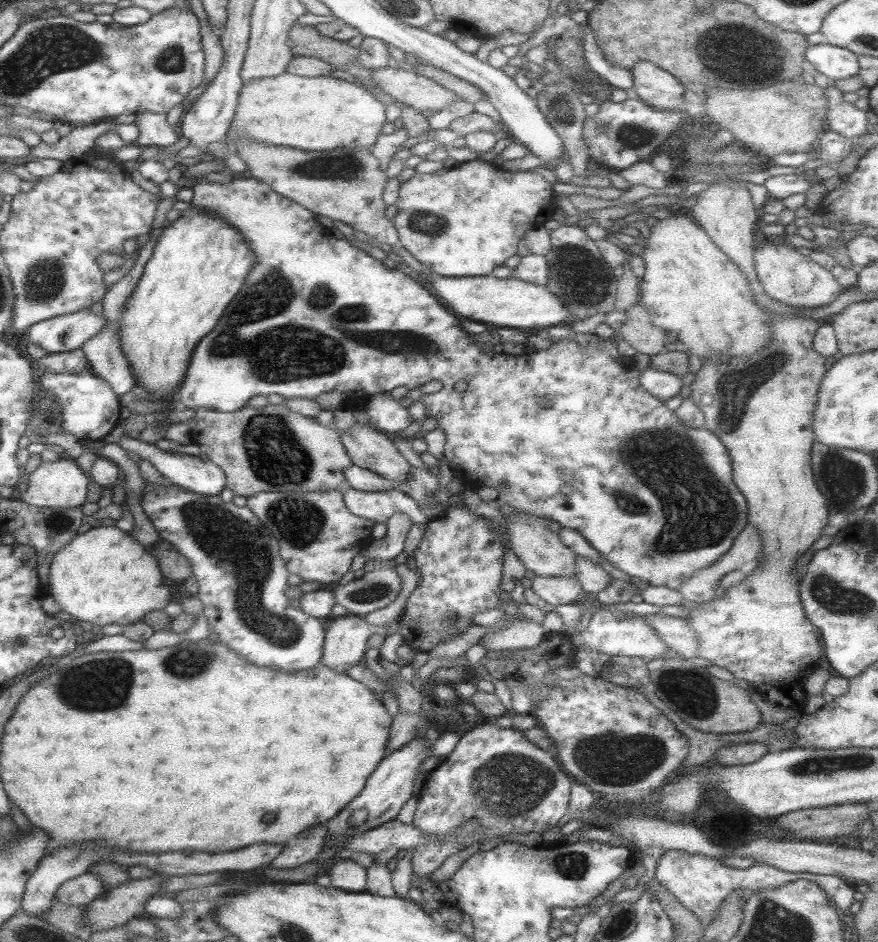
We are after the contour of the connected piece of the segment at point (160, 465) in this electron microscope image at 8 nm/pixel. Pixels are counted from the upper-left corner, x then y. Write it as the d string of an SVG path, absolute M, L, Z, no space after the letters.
M122 435L115 443L125 451L135 452L139 455L140 461L146 461L161 474L170 484L178 486L179 489L189 490L193 494L219 495L225 486L224 472L209 460L203 461L200 457L182 453L170 453L158 449L154 443L143 442L139 439Z

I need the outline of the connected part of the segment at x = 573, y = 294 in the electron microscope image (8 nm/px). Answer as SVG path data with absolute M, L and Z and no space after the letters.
M561 225L548 231L549 248L545 252L545 261L549 267L547 290L563 301L563 307L569 315L568 323L587 319L599 313L614 312L616 278L602 261L595 242L590 240L581 227Z

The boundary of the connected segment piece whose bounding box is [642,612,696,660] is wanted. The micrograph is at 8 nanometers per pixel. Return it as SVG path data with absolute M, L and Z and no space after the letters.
M663 613L644 614L642 619L650 624L667 650L678 652L683 659L695 657L696 640L683 618L669 617Z

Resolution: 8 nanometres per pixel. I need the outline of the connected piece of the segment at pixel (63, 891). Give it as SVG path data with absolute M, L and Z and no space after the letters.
M84 873L59 885L59 888L54 892L54 898L63 904L81 906L97 899L104 893L104 886L100 883L97 875Z

